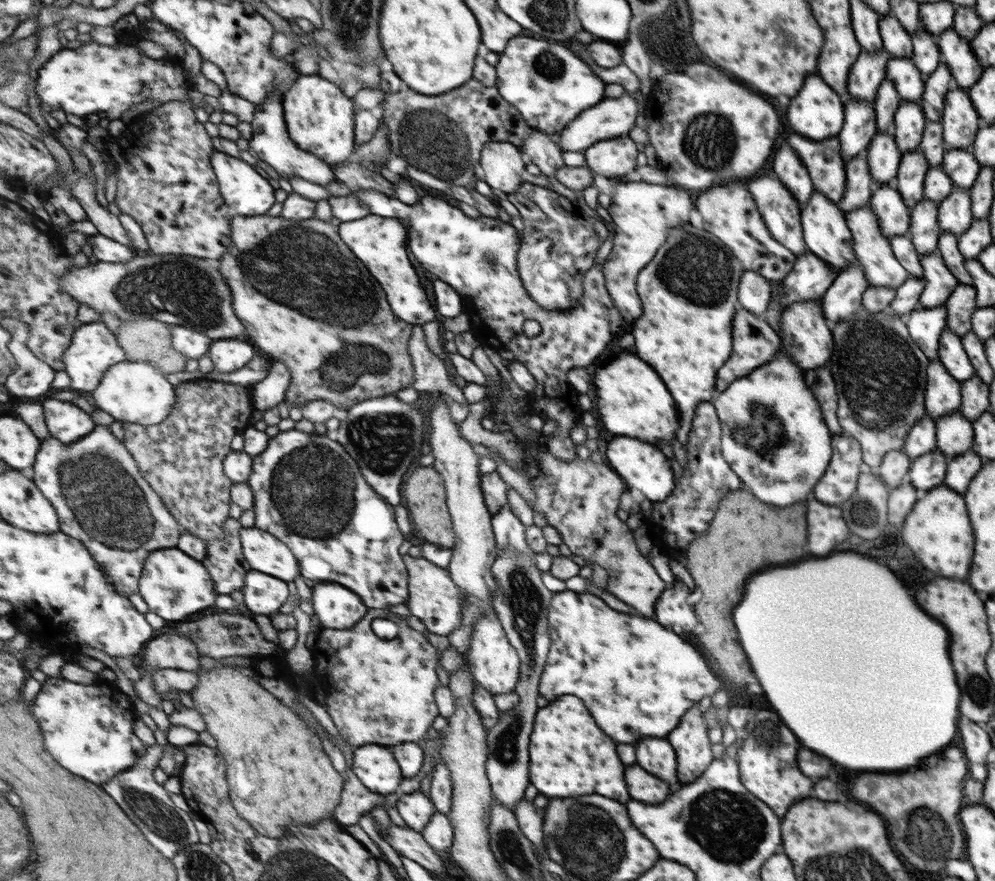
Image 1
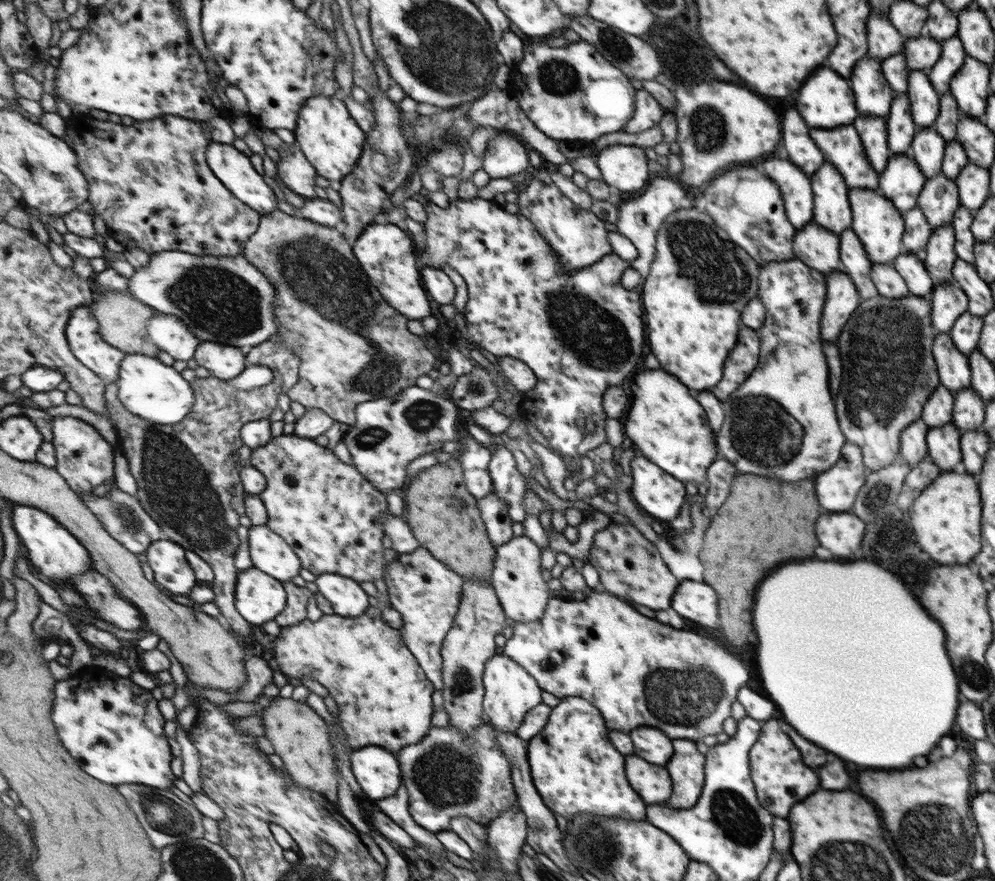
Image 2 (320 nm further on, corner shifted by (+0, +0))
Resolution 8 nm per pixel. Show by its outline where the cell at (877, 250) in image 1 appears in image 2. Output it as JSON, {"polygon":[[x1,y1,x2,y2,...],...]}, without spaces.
{"polygon":[[848,189,847,198,852,216,850,229,861,241,865,254,867,254,867,260,872,264,890,265,894,258,903,252,901,237,904,231,904,220,902,213,875,189]]}

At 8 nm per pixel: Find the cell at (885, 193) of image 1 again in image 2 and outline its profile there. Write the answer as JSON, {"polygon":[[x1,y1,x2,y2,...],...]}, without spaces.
{"polygon":[[891,154,883,172,878,175,876,190,903,213,916,206,926,179,913,157]]}

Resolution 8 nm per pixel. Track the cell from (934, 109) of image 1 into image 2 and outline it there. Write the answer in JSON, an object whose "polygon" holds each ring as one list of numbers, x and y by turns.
{"polygon":[[957,36,944,40,940,45,942,47,939,59,926,71,929,82,938,96,950,90,950,80,966,59,966,51]]}

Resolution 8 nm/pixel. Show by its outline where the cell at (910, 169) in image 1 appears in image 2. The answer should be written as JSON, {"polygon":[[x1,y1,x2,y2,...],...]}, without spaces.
{"polygon":[[933,126,920,129,911,143,911,153,915,164,922,169,923,176,933,178,941,172,942,156,946,142,937,134]]}

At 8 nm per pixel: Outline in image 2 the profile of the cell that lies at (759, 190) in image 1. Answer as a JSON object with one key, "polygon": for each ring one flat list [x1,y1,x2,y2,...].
{"polygon":[[769,160,761,164,761,172,770,177,780,190,787,220,795,230,805,227,814,210,814,196,809,178,789,160]]}

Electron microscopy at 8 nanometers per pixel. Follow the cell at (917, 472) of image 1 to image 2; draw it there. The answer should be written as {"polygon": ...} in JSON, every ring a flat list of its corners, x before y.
{"polygon":[[951,422,943,427,930,428,926,432,927,455,940,472,965,473,959,446,960,433]]}

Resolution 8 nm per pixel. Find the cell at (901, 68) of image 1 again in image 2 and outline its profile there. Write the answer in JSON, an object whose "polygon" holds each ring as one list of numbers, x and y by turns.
{"polygon":[[925,33,915,38,905,38,902,51,908,72,927,71,931,68,939,59,941,47,940,43]]}

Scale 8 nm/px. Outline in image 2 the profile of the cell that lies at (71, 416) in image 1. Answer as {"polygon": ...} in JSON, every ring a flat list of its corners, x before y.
{"polygon":[[59,416,52,418,53,439,58,463,56,468,75,492,91,494,101,484,117,486,115,482,115,451,109,442,97,432,95,426,87,424,73,416]]}

